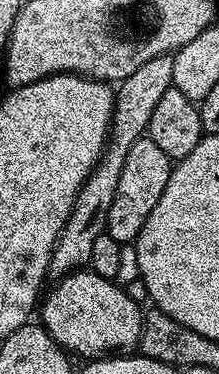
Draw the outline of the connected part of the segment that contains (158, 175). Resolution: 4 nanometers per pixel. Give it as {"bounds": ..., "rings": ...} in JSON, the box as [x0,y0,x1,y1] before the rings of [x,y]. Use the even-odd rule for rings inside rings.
{"bounds":[105,135,172,243],"rings":[[[144,135],[136,143],[132,143],[132,151],[128,151],[128,159],[124,159],[124,171],[120,171],[120,183],[116,191],[116,199],[112,199],[112,207],[106,216],[105,233],[112,239],[123,243],[132,243],[140,235],[140,227],[144,227],[144,219],[160,195],[164,195],[164,187],[168,187],[172,159],[152,143],[149,135]]]}

